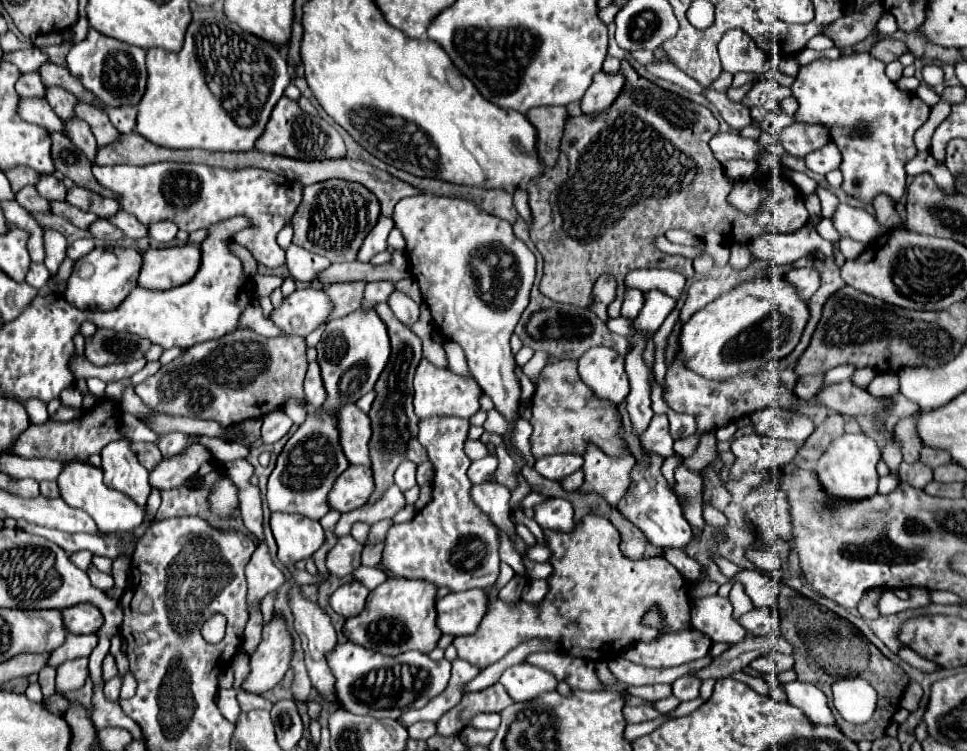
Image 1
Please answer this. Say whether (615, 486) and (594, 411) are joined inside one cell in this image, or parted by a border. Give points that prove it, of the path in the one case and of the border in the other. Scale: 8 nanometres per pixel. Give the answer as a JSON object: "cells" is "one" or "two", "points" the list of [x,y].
{"cells":"two","points":[[583,456],[585,449],[588,447],[588,444],[598,445],[605,453],[607,453],[607,455],[610,456],[618,457],[623,456],[625,454]]}

